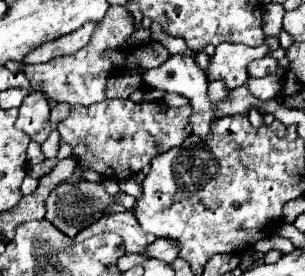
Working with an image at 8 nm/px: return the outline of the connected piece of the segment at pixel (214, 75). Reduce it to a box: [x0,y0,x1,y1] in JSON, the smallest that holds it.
[207,42,269,88]

